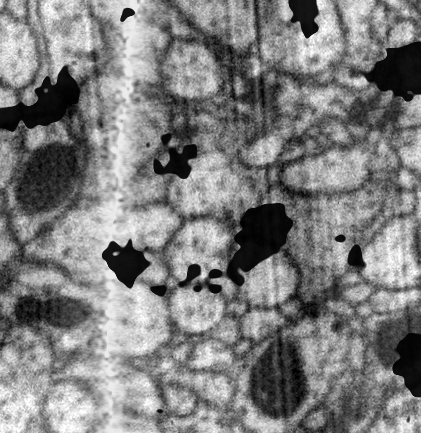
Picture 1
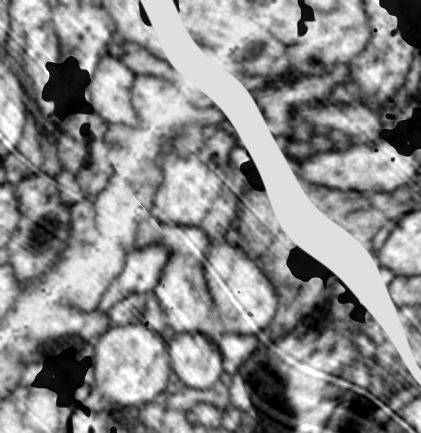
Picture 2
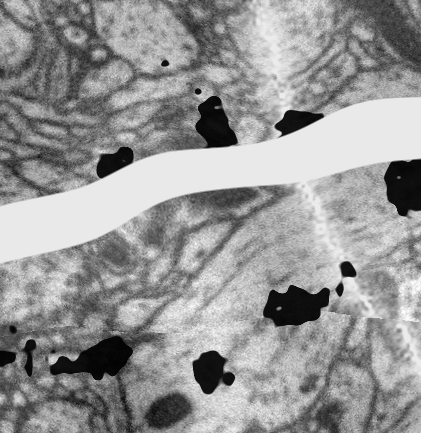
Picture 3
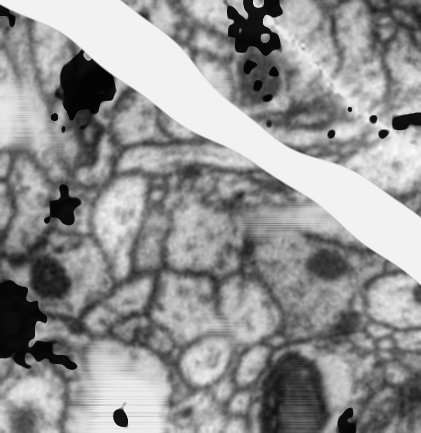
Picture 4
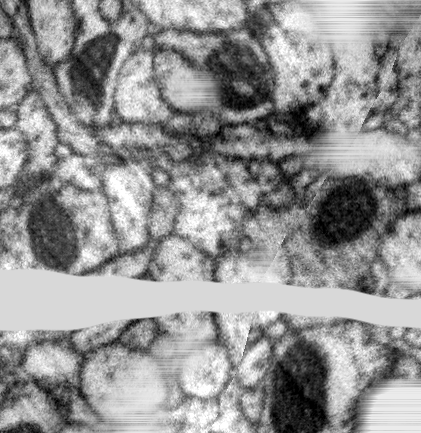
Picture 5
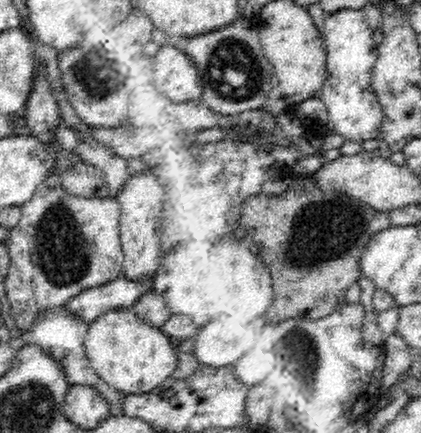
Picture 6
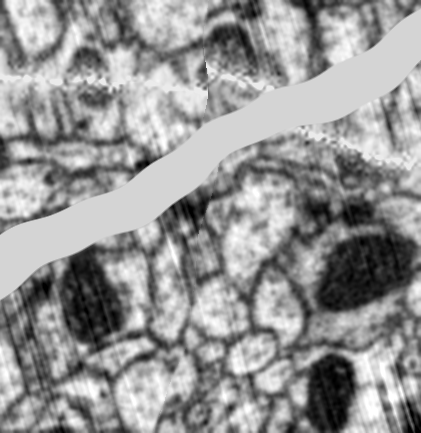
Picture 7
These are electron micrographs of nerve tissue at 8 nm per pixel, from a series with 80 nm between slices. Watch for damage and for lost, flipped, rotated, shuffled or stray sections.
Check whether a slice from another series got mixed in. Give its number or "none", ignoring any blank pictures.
3

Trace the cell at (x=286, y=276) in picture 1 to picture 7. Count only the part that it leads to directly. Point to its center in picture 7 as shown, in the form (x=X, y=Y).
(x=276, y=310)

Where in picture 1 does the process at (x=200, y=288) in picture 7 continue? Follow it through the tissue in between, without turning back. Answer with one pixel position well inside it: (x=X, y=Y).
(x=198, y=253)

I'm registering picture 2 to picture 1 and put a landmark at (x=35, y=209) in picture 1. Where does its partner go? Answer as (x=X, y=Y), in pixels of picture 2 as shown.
(x=37, y=266)

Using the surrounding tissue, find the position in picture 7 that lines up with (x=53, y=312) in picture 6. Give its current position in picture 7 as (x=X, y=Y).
(x=81, y=365)

